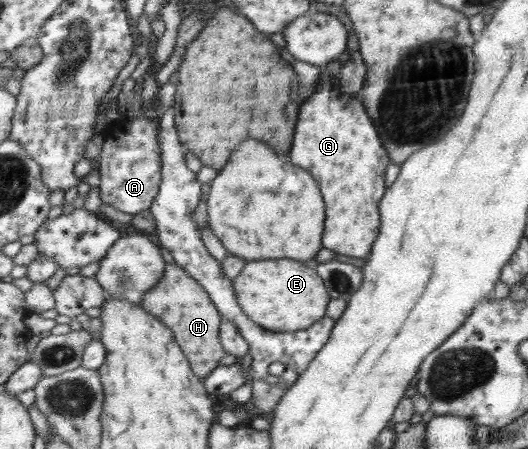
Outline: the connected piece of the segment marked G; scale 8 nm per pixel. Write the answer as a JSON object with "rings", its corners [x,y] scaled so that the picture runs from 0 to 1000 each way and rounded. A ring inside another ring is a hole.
{"rings":[[[612,158],[600,185],[600,203],[581,216],[578,238],[570,238],[563,272],[563,310],[555,310],[555,336],[547,350],[563,372],[578,372],[600,390],[600,408],[608,408],[608,434],[616,443],[616,528],[612,550],[633,557],[667,575],[695,577],[703,550],[718,523],[718,443],[729,430],[729,376],[737,367],[735,334],[727,327],[725,312],[718,310],[716,292],[706,283],[706,272],[686,234],[678,212],[646,205],[644,176],[631,176],[623,163]]]}

